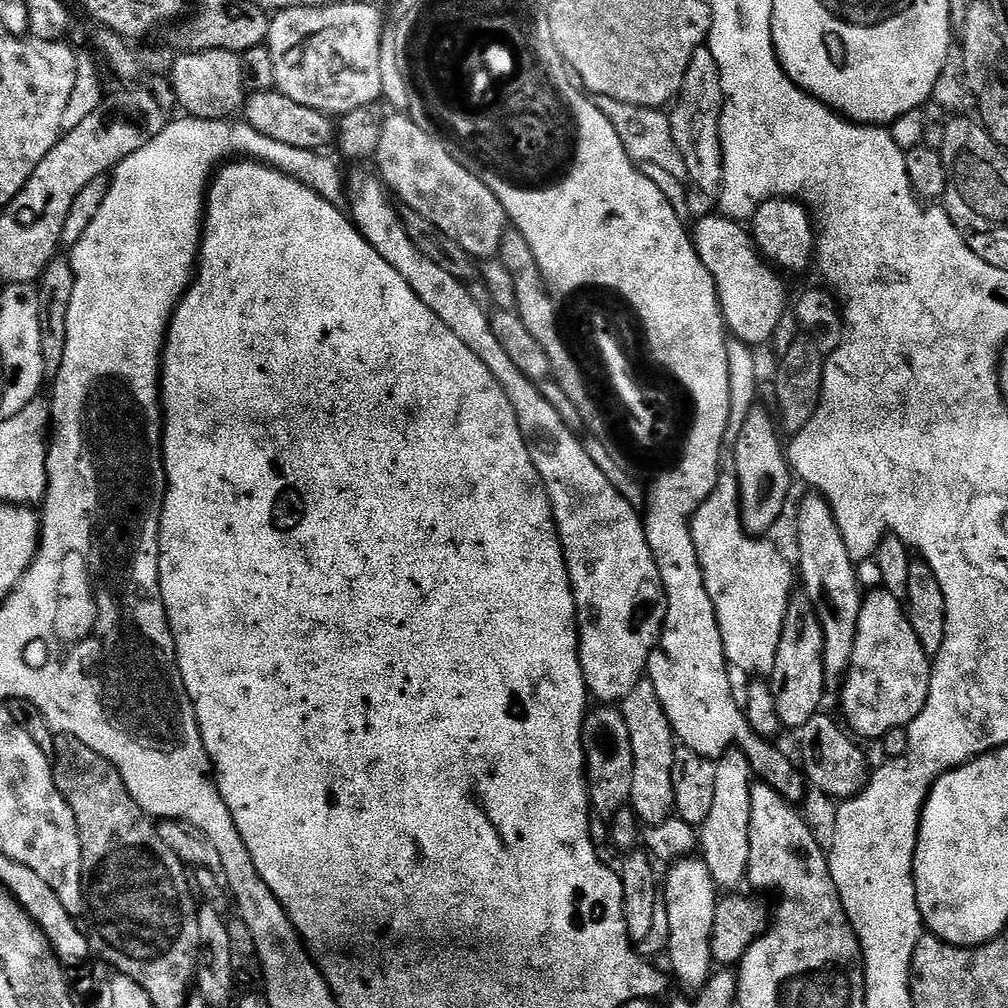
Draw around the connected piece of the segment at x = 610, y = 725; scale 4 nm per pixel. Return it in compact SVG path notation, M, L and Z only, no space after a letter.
M596 706L585 711L582 722L582 750L584 751L584 778L588 781L590 808L603 818L609 818L630 801L630 782L634 756L630 736L621 709L616 706Z

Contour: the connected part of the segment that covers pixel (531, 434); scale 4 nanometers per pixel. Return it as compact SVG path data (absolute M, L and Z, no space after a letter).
M375 171L371 172L356 172L352 177L348 176L346 180L346 204L350 211L350 219L357 228L360 229L362 235L366 238L366 242L370 242L370 246L374 246L374 250L378 250L378 254L382 254L382 258L386 258L386 262L390 262L390 266L394 266L394 270L398 270L398 274L402 274L402 278L406 278L406 282L410 286L410 290L414 290L414 294L418 294L418 298L422 298L422 302L426 302L426 306L430 306L430 310L434 310L434 314L438 314L438 318L442 318L442 322L446 322L446 326L450 326L450 330L454 330L454 334L458 334L458 338L462 338L462 342L466 342L466 346L470 346L470 350L474 350L474 354L478 354L478 358L486 366L486 370L490 370L490 374L494 374L494 378L498 378L498 382L506 390L506 394L510 398L510 402L516 411L518 418L518 426L524 435L526 446L530 450L530 458L534 462L534 466L538 470L540 480L544 483L544 492L548 495L548 501L552 507L552 520L556 523L556 532L560 535L560 545L564 551L564 561L568 567L568 577L572 583L572 593L574 594L574 602L576 603L576 634L580 637L580 665L584 671L584 681L588 687L589 693L593 697L596 696L600 702L620 702L624 697L632 693L632 689L640 683L645 675L648 666L648 653L654 647L654 633L652 633L652 620L648 620L648 612L644 612L644 592L648 592L648 596L652 596L652 600L662 600L662 589L660 587L660 571L656 566L656 559L648 545L648 539L644 533L644 522L639 511L635 512L632 509L633 505L626 498L622 498L622 494L618 494L618 490L614 490L614 486L610 482L610 478L606 478L606 474L602 474L602 470L598 470L594 466L594 458L590 458L590 454L584 448L584 440L581 437L576 437L574 433L568 429L568 424L564 421L564 416L539 392L537 385L529 376L522 374L522 370L518 370L518 366L514 366L514 362L510 362L510 354L506 354L506 350L502 350L502 342L498 342L498 338L494 338L494 330L489 313L482 310L482 306L478 306L478 302L474 302L474 298L470 298L465 281L454 278L454 274L446 274L446 270L442 270L442 266L438 266L438 262L434 262L430 258L426 258L426 254L422 254L422 250L418 250L418 246L414 246L414 242L410 242L410 234L407 228L404 227L404 221L398 215L392 206L389 189L385 183L378 178Z

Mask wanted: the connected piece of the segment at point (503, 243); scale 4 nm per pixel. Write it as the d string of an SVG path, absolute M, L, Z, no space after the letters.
M508 230L500 238L498 259L506 266L514 284L514 294L516 295L514 310L522 318L522 326L526 326L526 330L530 330L530 334L534 336L534 342L538 342L538 346L546 354L551 375L553 377L556 375L556 380L560 383L565 398L580 411L580 414L595 413L598 406L588 393L588 384L584 381L579 366L576 365L577 357L570 351L569 345L560 336L557 325L553 323L553 315L558 311L558 305L552 301L553 293L550 291L549 285L544 283L544 275L540 273L540 267L534 258L534 250L530 250L526 238L522 238L520 232Z

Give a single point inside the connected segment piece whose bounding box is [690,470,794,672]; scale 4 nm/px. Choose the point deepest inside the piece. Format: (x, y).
(747, 578)

